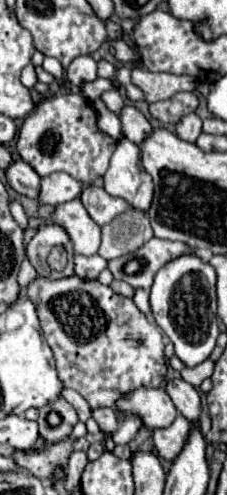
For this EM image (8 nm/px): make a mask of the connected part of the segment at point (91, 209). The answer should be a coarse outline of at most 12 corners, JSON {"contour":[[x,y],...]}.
{"contour":[[85,187],[81,201],[97,225],[131,209],[125,199]]}

